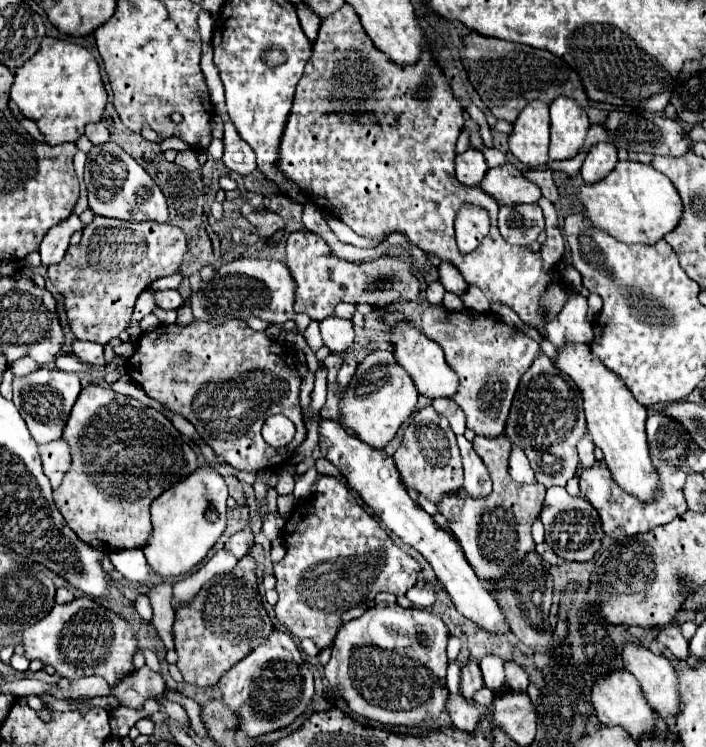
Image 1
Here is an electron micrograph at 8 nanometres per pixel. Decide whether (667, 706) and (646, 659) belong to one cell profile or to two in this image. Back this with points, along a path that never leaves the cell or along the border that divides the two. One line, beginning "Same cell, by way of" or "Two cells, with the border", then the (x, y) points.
Same cell, by way of (653, 683)

